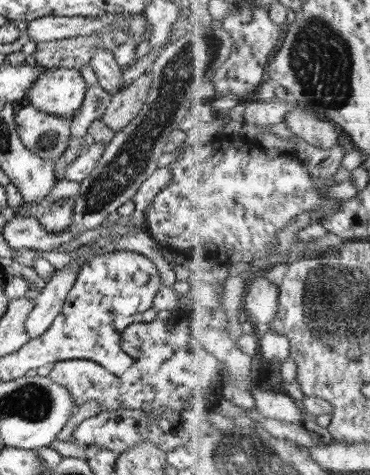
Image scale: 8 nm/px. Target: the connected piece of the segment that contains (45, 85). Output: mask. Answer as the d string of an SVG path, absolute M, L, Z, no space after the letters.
M51 67L32 82L25 103L47 114L72 118L87 91L78 69Z

